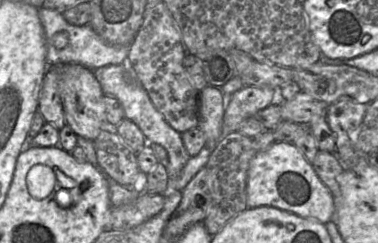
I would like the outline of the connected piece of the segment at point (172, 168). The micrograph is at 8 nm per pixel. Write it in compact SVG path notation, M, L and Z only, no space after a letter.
M128 64L108 65L93 71L102 91L105 95L115 97L121 104L125 118L134 122L142 131L147 143L159 144L167 152L168 162L166 166L168 178L176 178L190 159L187 153L181 133L173 129L165 120L163 115L156 109L150 100L146 90L142 87L140 81L130 70Z

